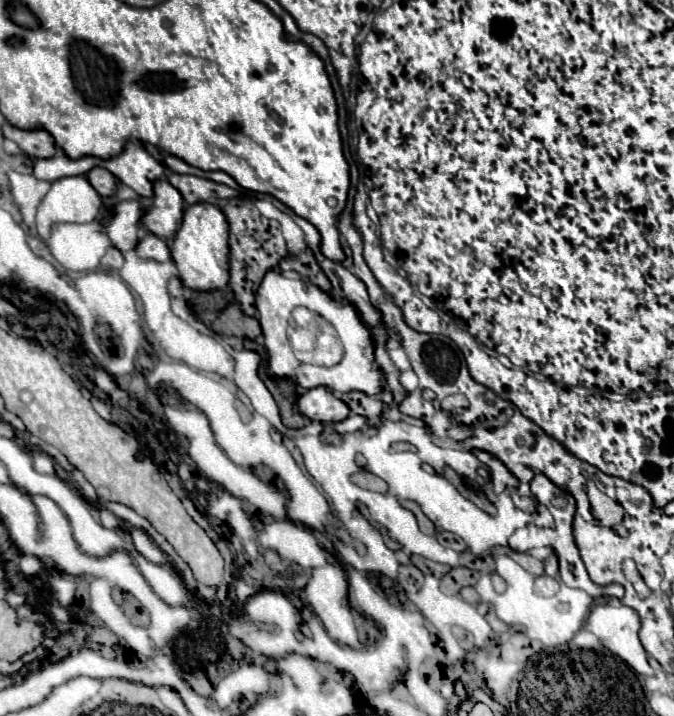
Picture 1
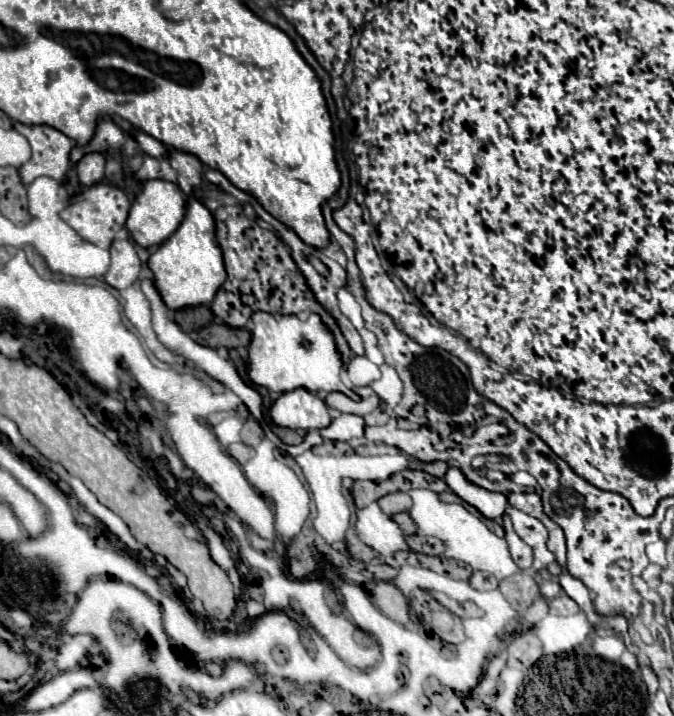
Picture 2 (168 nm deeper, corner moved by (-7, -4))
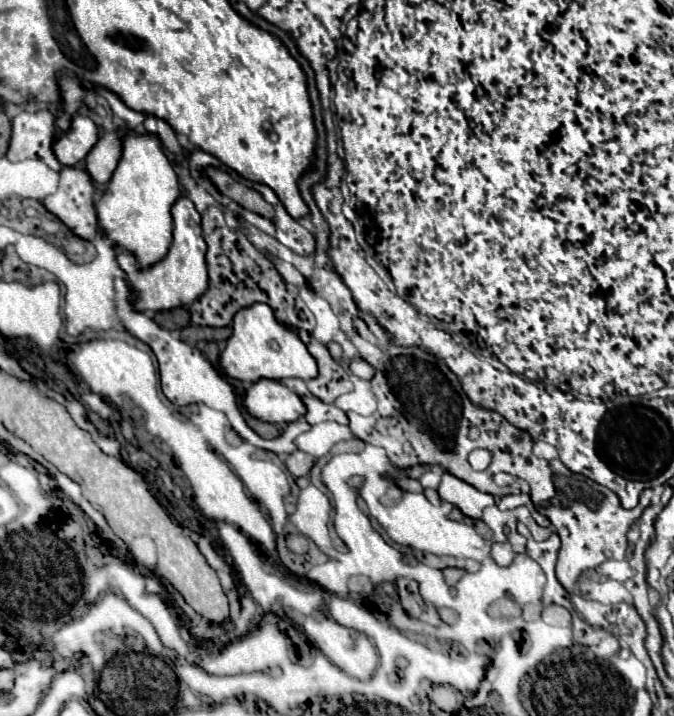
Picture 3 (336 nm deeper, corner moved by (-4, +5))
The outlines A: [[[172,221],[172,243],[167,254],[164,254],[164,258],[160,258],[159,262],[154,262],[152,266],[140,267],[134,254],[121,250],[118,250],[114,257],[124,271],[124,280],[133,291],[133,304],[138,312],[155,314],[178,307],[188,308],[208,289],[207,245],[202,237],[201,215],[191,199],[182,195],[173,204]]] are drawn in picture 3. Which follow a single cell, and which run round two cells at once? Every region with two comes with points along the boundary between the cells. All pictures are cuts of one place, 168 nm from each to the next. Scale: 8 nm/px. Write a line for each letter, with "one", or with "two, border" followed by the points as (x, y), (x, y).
A: one

